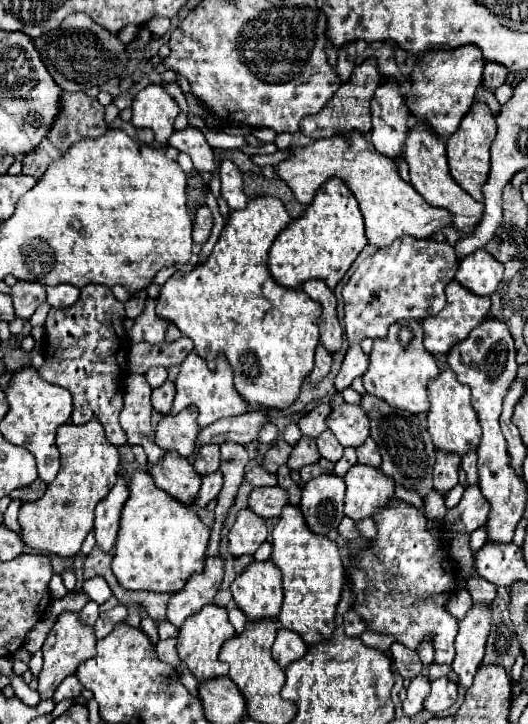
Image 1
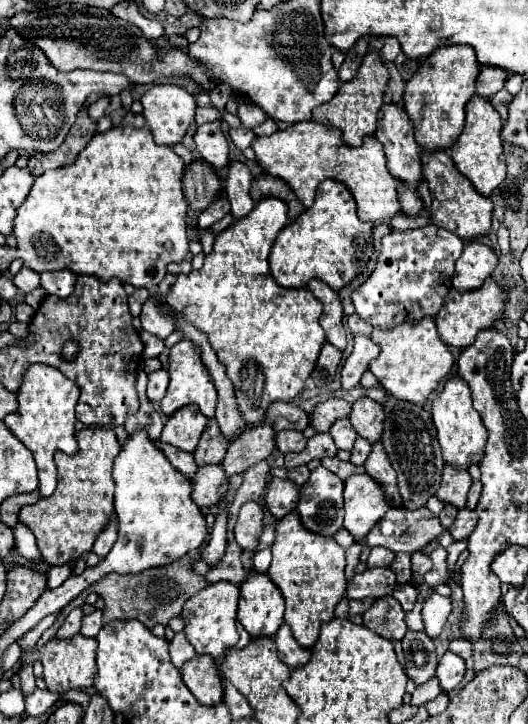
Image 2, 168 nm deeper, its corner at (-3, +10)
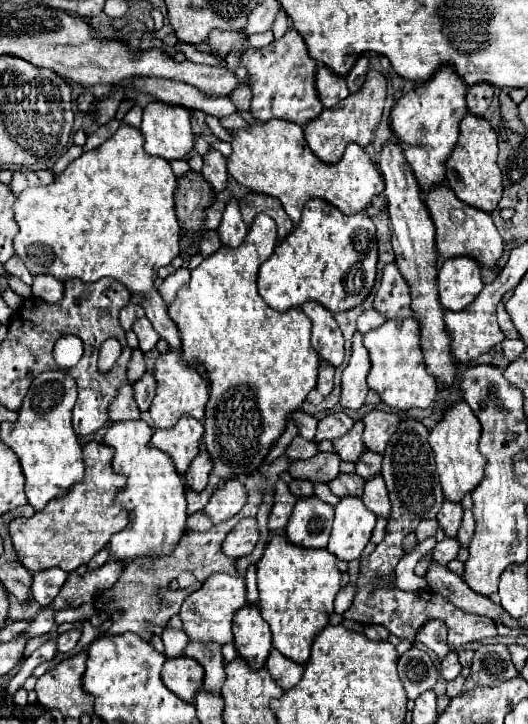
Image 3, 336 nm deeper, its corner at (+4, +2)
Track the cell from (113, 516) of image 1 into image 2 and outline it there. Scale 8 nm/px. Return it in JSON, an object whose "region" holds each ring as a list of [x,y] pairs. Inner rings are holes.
{"region":[[[112,519],[112,521],[110,521],[110,525],[108,525],[108,527],[100,533],[100,537],[96,539],[94,553],[96,553],[98,557],[106,557],[106,555],[110,553],[112,545],[114,545],[116,537],[118,537],[118,525],[116,525],[116,521]]]}

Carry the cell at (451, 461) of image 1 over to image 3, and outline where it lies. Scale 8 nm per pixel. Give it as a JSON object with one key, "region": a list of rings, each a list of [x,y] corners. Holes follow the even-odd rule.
{"region":[[[449,499],[443,501],[439,513],[437,513],[437,521],[441,523],[445,535],[451,535],[455,537],[457,535],[457,529],[459,529],[459,523],[461,523],[461,515],[463,515],[463,505],[461,503],[453,503]]]}

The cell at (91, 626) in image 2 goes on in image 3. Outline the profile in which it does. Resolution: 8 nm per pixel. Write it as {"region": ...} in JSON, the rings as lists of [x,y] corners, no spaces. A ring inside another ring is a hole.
{"region":[[[71,629],[71,631],[67,631],[67,633],[61,633],[61,635],[57,637],[57,649],[59,649],[61,653],[71,653],[71,651],[75,649],[75,645],[79,643],[81,635],[83,635],[81,629]]]}

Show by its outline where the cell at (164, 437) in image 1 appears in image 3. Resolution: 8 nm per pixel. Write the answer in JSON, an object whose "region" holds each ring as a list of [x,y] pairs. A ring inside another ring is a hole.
{"region":[[[183,415],[177,425],[169,429],[155,429],[151,437],[151,447],[161,449],[171,457],[179,473],[185,473],[191,459],[199,453],[199,439],[203,437],[203,423]]]}

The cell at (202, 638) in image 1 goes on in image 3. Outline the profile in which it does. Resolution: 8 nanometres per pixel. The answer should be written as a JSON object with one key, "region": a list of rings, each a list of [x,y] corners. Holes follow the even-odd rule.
{"region":[[[225,573],[211,575],[203,583],[201,589],[191,593],[183,601],[181,611],[179,611],[179,617],[183,621],[183,631],[187,633],[191,641],[197,641],[197,643],[217,643],[217,645],[231,643],[233,641],[233,633],[231,633],[233,613],[241,609],[245,603],[247,603],[245,581],[241,577],[231,577]]]}

